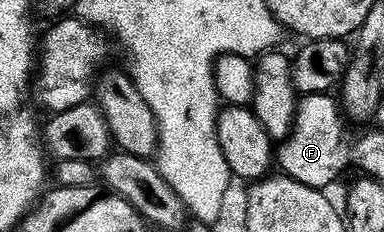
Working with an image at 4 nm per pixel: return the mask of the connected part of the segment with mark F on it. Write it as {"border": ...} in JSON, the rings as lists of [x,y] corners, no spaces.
{"border":[[[325,92],[305,93],[294,105],[294,118],[290,121],[290,131],[281,137],[276,148],[276,164],[281,175],[291,176],[304,186],[319,190],[329,189],[329,184],[337,178],[340,166],[348,158],[346,132],[342,129],[344,116],[335,97]]]}

